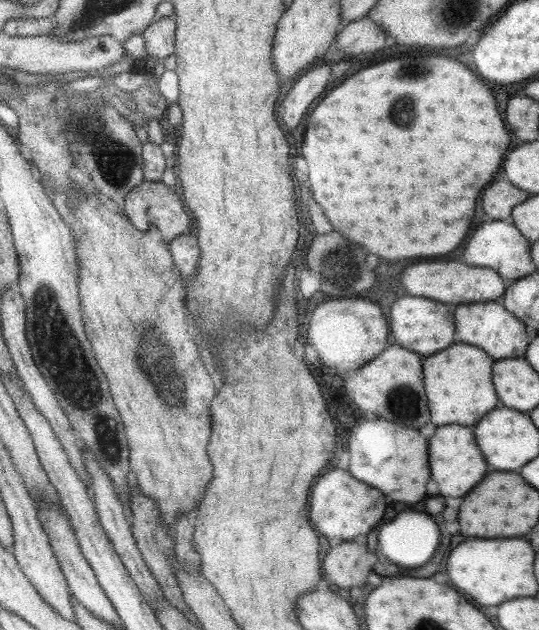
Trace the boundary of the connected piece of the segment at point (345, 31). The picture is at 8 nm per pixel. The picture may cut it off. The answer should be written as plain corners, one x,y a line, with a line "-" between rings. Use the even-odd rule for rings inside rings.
368,16
352,22
344,23
336,33
334,44
336,52
344,58
346,56
358,56
358,54
372,54
380,48
384,48
384,38
388,34
378,28

